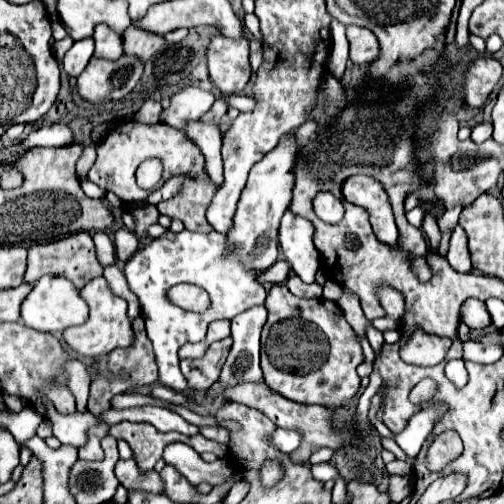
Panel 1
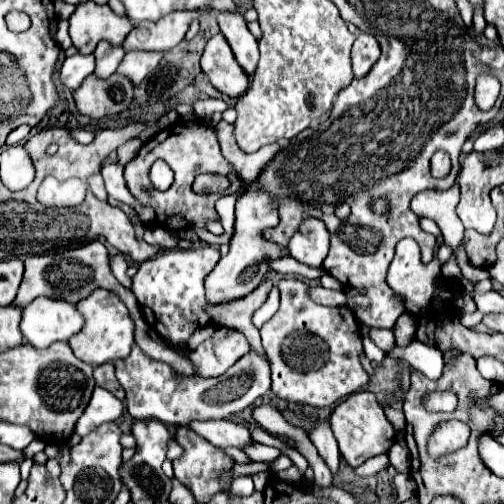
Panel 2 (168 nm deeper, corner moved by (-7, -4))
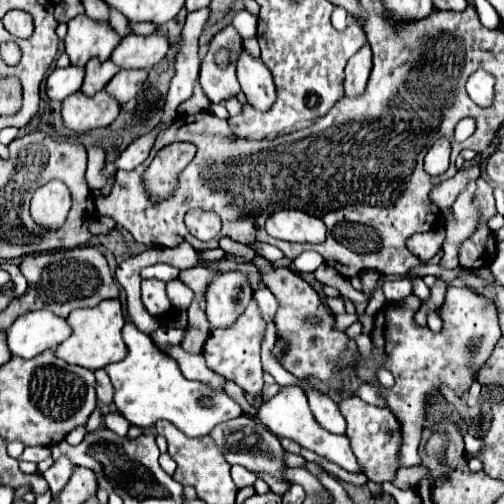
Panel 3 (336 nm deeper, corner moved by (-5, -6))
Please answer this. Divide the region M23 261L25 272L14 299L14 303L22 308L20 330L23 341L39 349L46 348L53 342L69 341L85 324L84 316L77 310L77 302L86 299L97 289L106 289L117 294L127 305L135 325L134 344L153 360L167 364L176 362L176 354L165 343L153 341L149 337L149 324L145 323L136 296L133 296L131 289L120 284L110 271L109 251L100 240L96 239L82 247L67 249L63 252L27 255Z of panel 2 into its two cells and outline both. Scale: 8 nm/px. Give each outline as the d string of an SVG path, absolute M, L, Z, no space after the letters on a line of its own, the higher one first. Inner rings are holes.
M98 239L93 240L82 247L67 249L63 252L54 252L43 255L27 255L23 258L25 272L23 272L22 283L17 292L14 303L21 308L34 301L36 297L47 296L66 300L71 304L77 304L80 300L86 299L92 292L97 289L106 289L114 292L120 297L120 300L127 305L132 320L135 325L135 345L139 346L146 356L152 357L153 360L159 360L167 364L176 362L176 354L170 350L163 342L151 340L148 335L149 324L145 323L145 318L137 303L136 296L133 296L131 289L120 284L112 274L109 267L109 251L106 246Z
M40 296L22 309L20 330L23 341L42 349L53 342L69 341L84 324L85 318L77 310L76 304Z

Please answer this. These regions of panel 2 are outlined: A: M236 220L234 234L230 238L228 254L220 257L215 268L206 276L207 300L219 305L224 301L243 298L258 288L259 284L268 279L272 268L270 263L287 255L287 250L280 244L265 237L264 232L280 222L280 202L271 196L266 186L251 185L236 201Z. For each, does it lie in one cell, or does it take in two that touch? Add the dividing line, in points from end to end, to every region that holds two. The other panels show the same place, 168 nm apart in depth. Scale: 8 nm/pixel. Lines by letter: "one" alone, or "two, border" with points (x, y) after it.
A: one

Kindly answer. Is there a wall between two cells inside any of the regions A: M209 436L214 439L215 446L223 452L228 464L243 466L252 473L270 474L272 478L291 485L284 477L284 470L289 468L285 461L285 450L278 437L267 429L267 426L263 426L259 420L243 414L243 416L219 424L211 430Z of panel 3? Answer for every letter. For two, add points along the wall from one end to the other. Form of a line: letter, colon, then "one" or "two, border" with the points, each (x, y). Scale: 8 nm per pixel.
A: one

